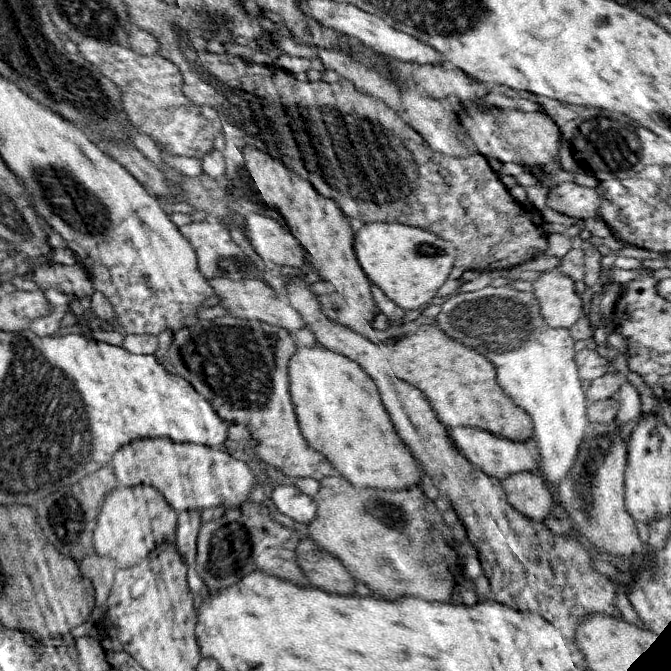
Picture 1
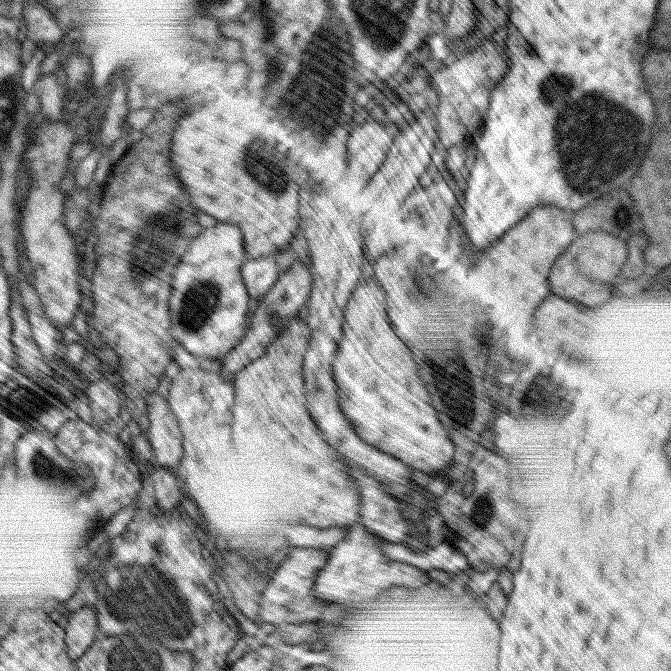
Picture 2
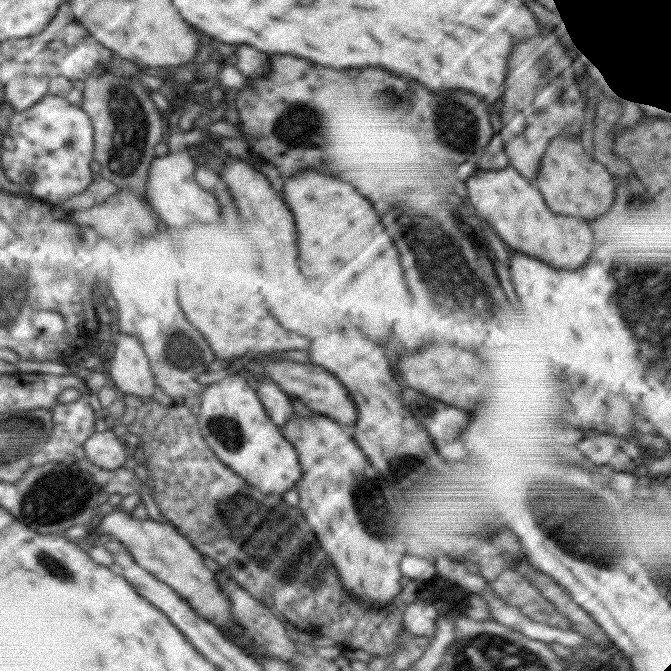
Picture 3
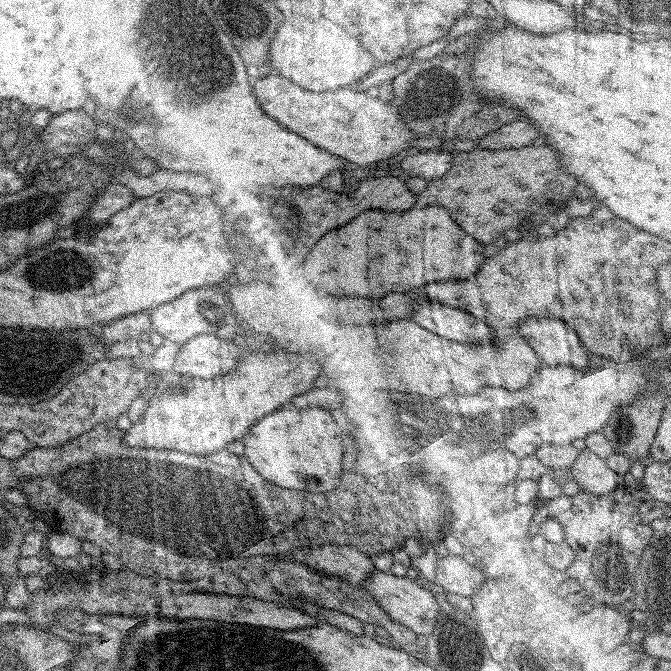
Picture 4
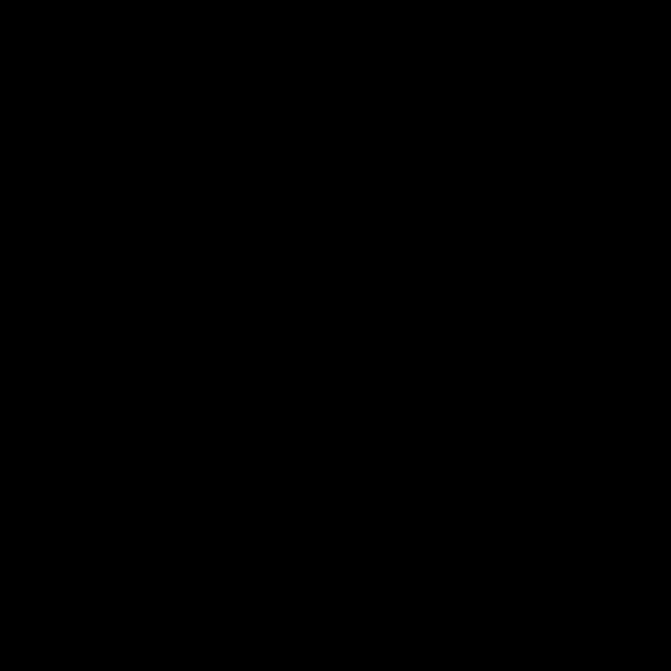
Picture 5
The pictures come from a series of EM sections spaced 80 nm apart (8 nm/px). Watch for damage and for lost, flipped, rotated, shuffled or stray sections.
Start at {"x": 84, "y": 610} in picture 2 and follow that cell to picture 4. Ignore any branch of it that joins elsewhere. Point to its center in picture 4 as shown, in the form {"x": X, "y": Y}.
{"x": 659, "y": 645}

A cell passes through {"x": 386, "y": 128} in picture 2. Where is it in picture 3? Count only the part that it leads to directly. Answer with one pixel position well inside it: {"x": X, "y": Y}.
{"x": 445, "y": 426}

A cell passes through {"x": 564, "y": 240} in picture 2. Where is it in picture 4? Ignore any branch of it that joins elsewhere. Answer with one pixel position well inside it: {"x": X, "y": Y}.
{"x": 365, "y": 132}

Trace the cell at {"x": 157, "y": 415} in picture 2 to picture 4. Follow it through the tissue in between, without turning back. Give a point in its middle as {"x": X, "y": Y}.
{"x": 497, "y": 468}

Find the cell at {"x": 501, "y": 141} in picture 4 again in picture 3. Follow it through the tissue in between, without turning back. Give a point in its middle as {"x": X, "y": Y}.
{"x": 381, "y": 93}

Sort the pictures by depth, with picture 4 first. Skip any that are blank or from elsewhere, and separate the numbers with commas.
4, 1, 3, 2

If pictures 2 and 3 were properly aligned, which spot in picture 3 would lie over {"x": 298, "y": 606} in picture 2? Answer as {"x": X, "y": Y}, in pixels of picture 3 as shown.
{"x": 123, "y": 204}

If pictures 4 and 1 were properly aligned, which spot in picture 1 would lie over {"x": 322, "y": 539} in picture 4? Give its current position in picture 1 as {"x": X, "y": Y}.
{"x": 435, "y": 157}

